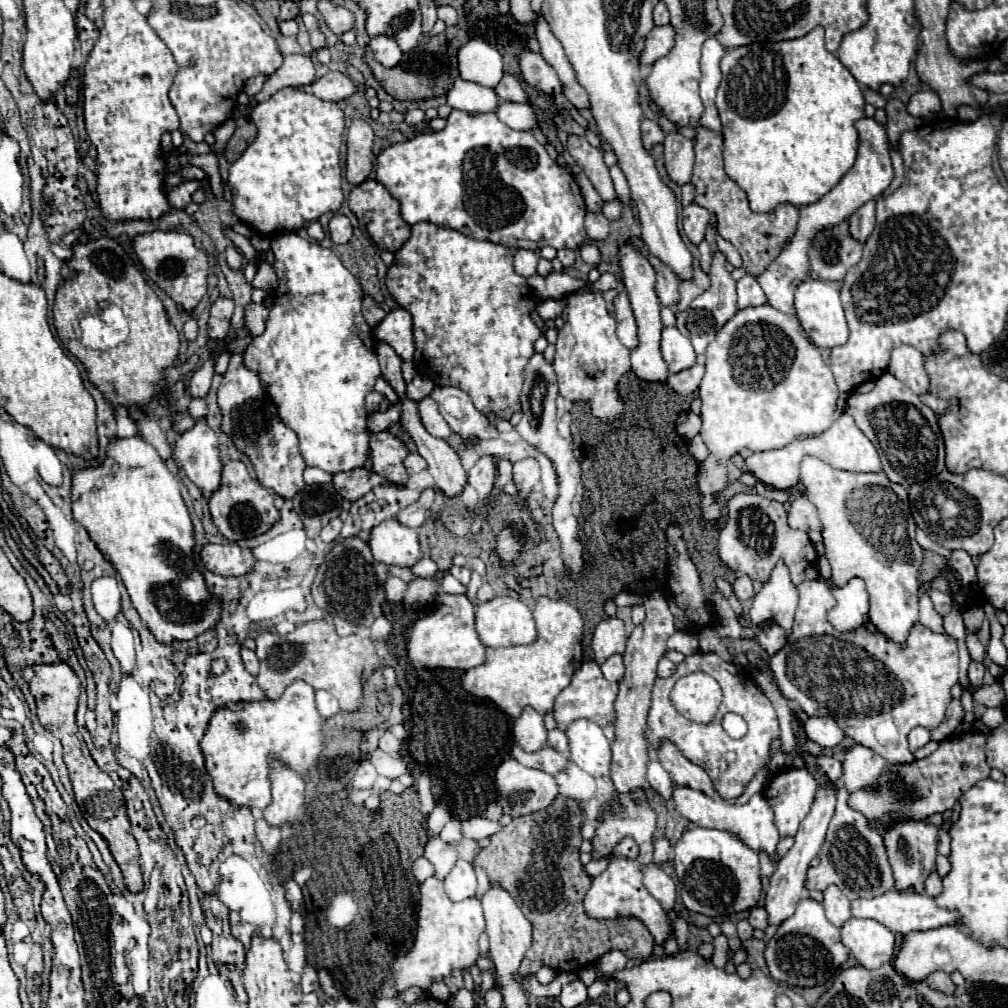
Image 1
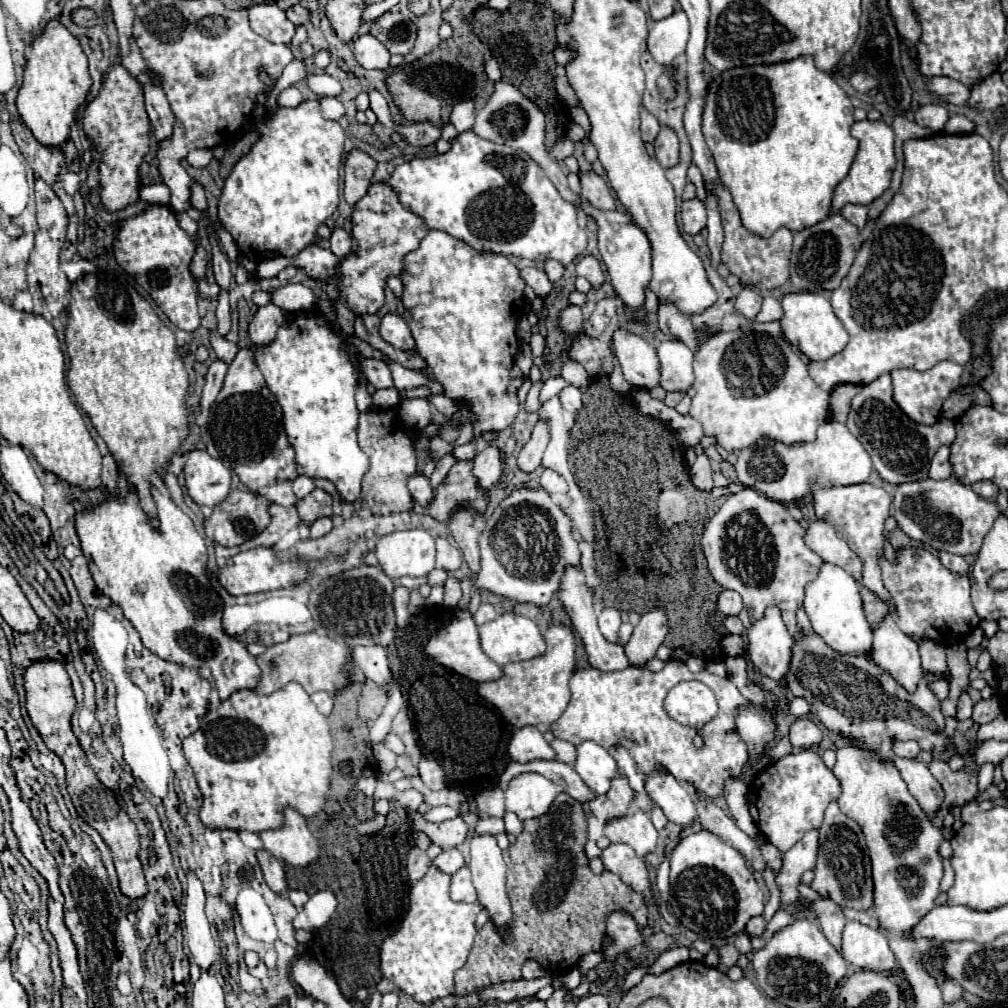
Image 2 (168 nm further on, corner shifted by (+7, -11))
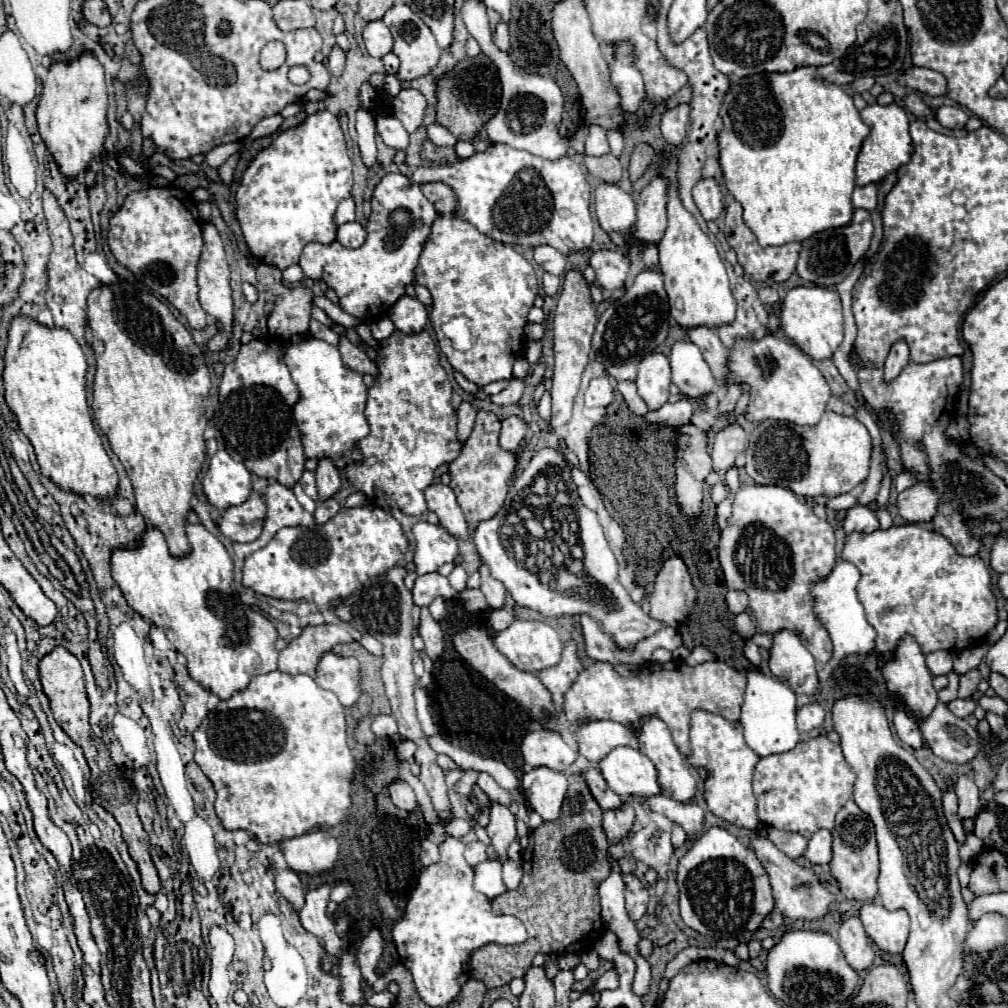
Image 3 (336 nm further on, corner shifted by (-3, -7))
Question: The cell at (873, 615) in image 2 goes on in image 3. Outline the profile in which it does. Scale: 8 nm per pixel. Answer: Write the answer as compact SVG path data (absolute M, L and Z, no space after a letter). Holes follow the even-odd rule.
M906 523L890 529L876 529L874 533L852 533L846 539L842 557L854 563L862 577L858 581L858 597L864 605L868 623L876 629L876 653L894 653L898 641L904 635L912 635L920 645L922 653L932 651L950 651L960 653L976 643L984 641L988 631L998 623L998 597L992 591L992 573L984 561L974 557L960 555L954 545L936 531L928 531L918 523Z

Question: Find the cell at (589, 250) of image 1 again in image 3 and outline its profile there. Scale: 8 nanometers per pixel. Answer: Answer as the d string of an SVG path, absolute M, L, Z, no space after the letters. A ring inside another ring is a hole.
M602 249L596 251L590 257L590 265L596 271L596 281L600 287L604 289L622 289L628 269L630 269L630 257L624 251L610 251L610 249Z

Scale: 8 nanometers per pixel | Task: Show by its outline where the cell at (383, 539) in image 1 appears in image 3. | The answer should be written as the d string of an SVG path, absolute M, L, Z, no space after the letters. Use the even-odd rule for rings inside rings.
M418 521L412 527L412 535L416 539L414 563L418 575L438 571L440 565L454 561L458 555L458 541L442 525Z

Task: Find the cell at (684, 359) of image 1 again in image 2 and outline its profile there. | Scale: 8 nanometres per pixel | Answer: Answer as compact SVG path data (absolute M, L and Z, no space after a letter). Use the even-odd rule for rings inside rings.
M668 339L658 347L660 385L666 391L686 391L694 383L692 359L694 353L678 339Z

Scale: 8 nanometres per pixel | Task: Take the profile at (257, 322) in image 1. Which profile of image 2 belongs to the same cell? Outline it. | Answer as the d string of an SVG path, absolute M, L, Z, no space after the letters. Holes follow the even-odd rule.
M268 303L264 307L260 307L256 311L256 315L252 317L250 325L248 325L248 335L256 345L266 345L268 341L272 341L272 337L276 335L276 329L286 321L286 313Z

